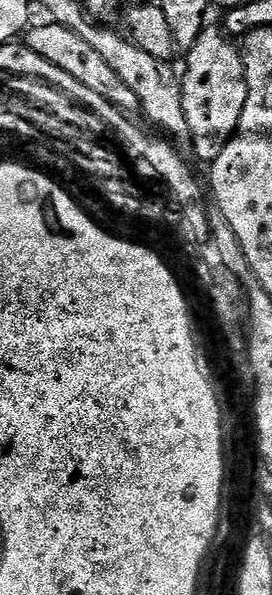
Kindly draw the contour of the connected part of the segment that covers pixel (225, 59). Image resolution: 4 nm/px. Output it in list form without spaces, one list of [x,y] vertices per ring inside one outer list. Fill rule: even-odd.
[[[204,27],[201,35],[197,35],[197,43],[185,53],[187,70],[181,73],[185,119],[189,123],[194,156],[199,156],[204,163],[215,161],[225,151],[237,131],[241,111],[245,111],[247,84],[243,54],[240,46],[230,40],[234,41],[222,28]]]

